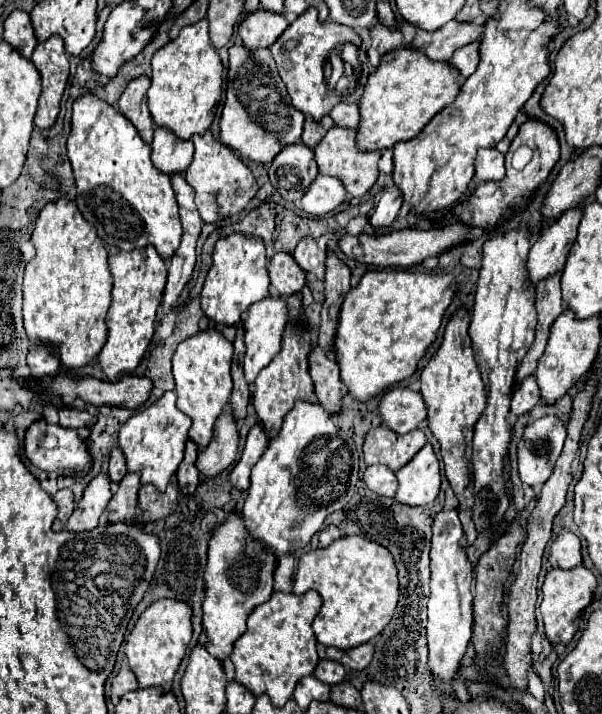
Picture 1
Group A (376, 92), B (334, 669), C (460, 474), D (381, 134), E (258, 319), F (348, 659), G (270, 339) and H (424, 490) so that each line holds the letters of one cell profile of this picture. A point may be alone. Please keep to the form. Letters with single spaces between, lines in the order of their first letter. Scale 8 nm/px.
A D
B
C
E G
F
H

